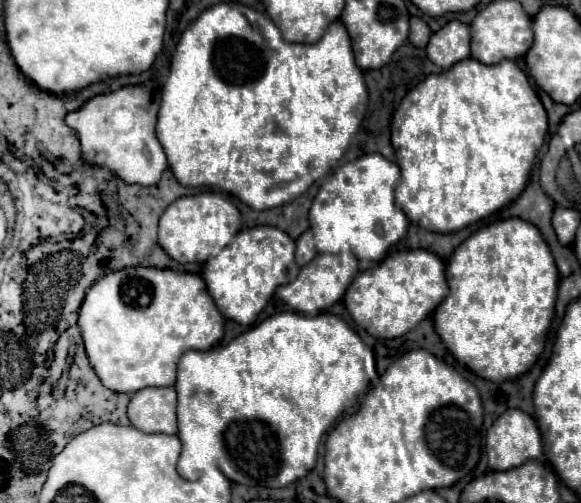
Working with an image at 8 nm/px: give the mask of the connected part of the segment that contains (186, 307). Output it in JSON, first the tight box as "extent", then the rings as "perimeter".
{"extent":[78,266,224,394],"perimeter":[[[128,266],[104,274],[88,288],[78,312],[78,328],[90,366],[106,388],[126,394],[148,386],[172,386],[180,354],[184,350],[208,350],[218,345],[224,335],[224,324],[224,316],[206,292],[202,276],[154,266]]]}

